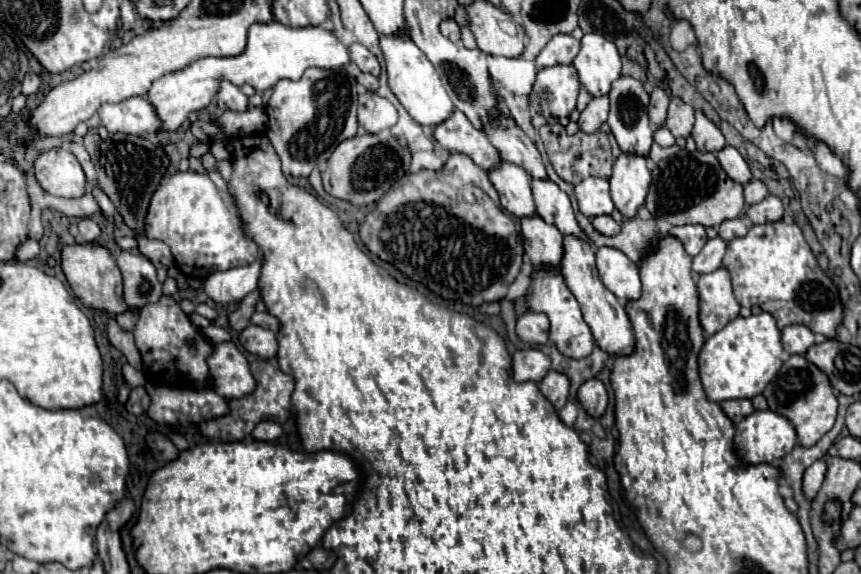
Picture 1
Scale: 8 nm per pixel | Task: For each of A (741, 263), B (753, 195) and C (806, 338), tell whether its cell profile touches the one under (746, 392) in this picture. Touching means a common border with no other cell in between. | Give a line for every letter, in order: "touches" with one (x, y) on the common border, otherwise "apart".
A: touches (774, 319)
B: apart
C: touches (781, 342)

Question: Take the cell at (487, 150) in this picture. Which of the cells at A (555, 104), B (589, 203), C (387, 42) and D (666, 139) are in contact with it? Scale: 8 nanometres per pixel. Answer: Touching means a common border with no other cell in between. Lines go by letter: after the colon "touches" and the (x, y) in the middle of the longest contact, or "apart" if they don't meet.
A: apart
B: apart
C: touches (443, 120)
D: apart

